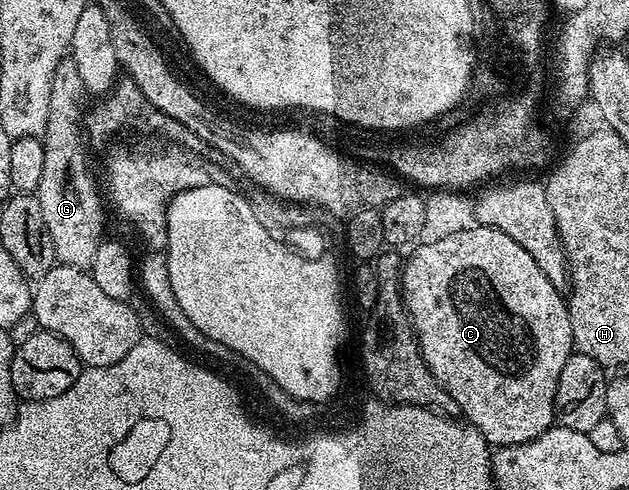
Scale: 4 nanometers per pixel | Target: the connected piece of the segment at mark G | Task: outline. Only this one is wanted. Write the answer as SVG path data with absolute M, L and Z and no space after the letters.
M65 56L62 58L56 71L52 75L52 83L50 87L50 103L48 103L48 121L46 123L46 131L41 143L43 145L43 157L45 158L45 164L42 165L42 176L39 181L39 185L36 190L36 196L39 204L42 208L42 217L46 223L47 231L50 233L51 240L54 241L54 249L57 262L68 264L71 267L83 267L85 269L91 268L94 261L94 253L98 253L98 245L105 238L106 232L104 232L104 207L100 204L100 191L96 188L96 183L92 180L92 171L88 168L88 151L84 148L84 139L86 143L86 127L80 124L80 103L78 100L83 100L84 86L82 85L82 79L78 74L78 67L74 64L71 56Z

